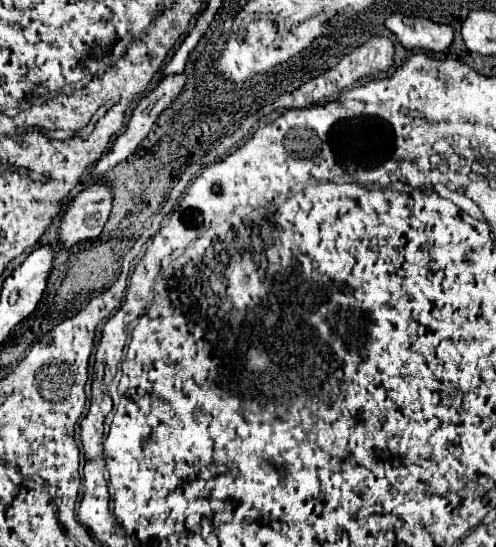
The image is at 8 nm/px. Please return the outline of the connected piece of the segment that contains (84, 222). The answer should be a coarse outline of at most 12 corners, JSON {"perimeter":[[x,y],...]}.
{"perimeter":[[93,183],[61,215],[63,249],[95,239],[111,211],[111,187]]}

